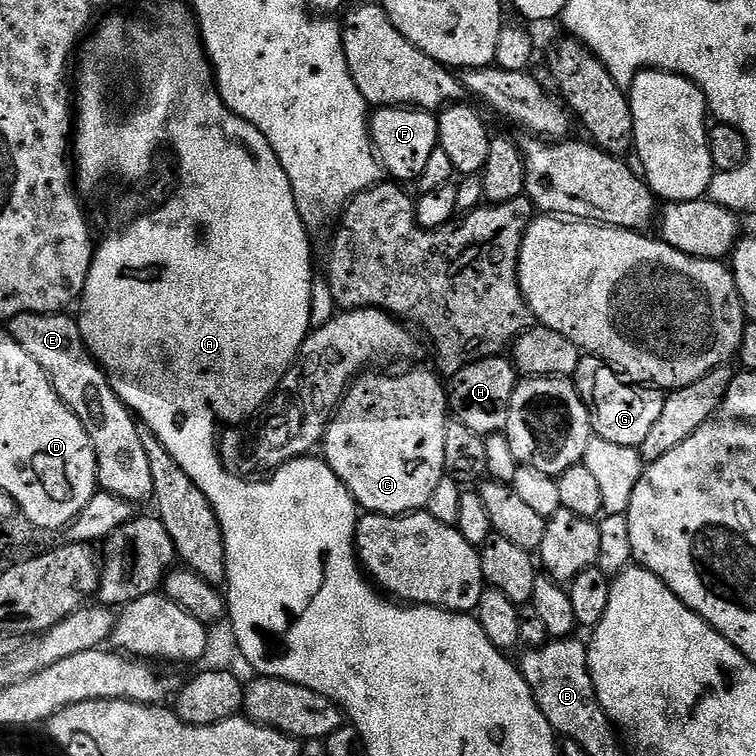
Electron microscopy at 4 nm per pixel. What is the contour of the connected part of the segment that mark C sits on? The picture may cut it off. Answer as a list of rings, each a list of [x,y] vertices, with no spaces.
[[[435,371],[429,372],[404,372],[401,376],[388,376],[392,374],[364,374],[359,377],[344,393],[344,399],[341,400],[339,408],[336,409],[335,416],[329,422],[327,430],[324,431],[322,441],[322,458],[338,474],[338,478],[350,490],[350,494],[355,498],[357,505],[365,513],[375,514],[378,516],[406,516],[410,512],[419,512],[427,509],[430,502],[430,494],[434,494],[434,489],[438,482],[444,477],[444,459],[443,445],[446,434],[446,426],[450,419],[450,409],[448,406],[448,393],[441,377]]]

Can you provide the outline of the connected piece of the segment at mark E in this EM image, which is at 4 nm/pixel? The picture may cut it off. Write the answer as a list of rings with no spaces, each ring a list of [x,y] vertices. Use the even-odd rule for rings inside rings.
[[[22,314],[13,320],[7,321],[9,334],[16,339],[18,346],[42,366],[42,370],[50,379],[58,398],[70,406],[70,410],[82,422],[86,434],[90,438],[90,446],[94,446],[96,455],[96,483],[101,489],[114,494],[119,500],[126,500],[133,506],[139,506],[143,500],[152,500],[154,478],[150,474],[150,462],[146,459],[146,450],[142,446],[142,438],[138,438],[138,421],[129,412],[123,402],[114,394],[108,381],[108,375],[100,369],[95,358],[88,352],[84,339],[80,333],[79,323],[71,320],[68,314]]]

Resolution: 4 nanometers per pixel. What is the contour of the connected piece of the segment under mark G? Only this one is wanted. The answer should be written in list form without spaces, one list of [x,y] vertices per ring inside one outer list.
[[[581,355],[576,367],[574,383],[586,410],[592,416],[593,433],[606,442],[618,442],[618,446],[639,449],[640,444],[646,442],[646,434],[650,434],[654,422],[658,422],[659,416],[662,415],[665,393],[661,389],[655,386],[637,386],[635,383],[629,382],[617,369],[598,356]]]

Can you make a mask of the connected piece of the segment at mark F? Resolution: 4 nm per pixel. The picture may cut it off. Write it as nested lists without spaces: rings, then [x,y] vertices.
[[[378,108],[371,113],[370,131],[372,133],[372,146],[380,158],[383,171],[388,172],[393,181],[415,182],[426,170],[426,161],[430,154],[438,147],[438,122],[436,116],[424,112],[420,108]]]

